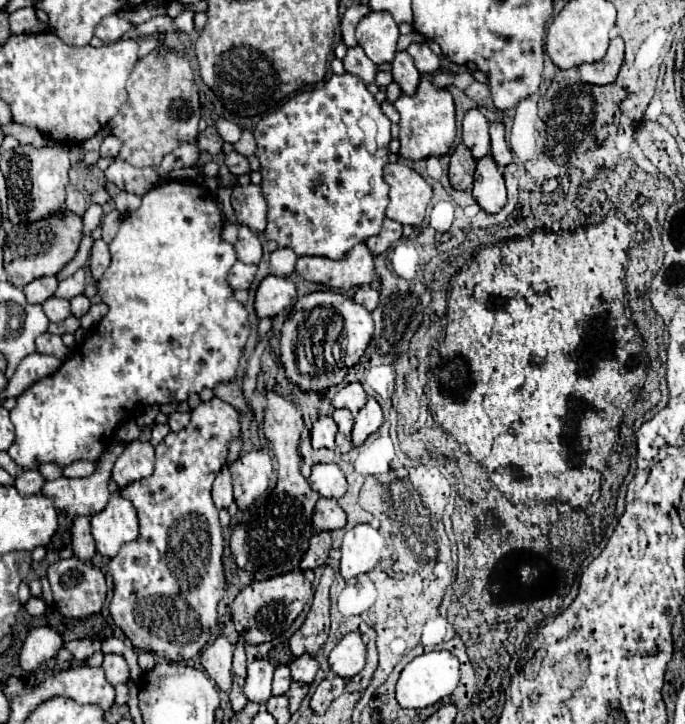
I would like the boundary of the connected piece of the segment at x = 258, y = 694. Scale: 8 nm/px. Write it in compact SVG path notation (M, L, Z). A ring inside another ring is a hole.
M256 659L248 665L248 675L244 683L244 695L248 701L264 705L270 699L270 685L272 685L274 667L266 659Z

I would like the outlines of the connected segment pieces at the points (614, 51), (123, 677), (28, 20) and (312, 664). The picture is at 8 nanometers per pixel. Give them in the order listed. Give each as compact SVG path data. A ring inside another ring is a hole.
M614 37L610 41L610 47L608 47L604 59L600 59L598 63L582 63L578 67L580 77L582 77L582 81L592 83L592 85L614 83L622 61L624 61L624 41L620 37Z
M104 655L102 669L104 669L104 673L106 673L106 681L108 681L110 685L126 683L126 681L130 679L128 663L126 663L124 657L120 657L120 655Z
M34 7L18 9L18 11L10 13L10 29L12 29L14 35L22 35L22 33L36 35L36 33L42 33L42 31L50 31L50 27L46 23L38 21Z
M304 653L300 657L296 657L290 665L290 671L292 671L292 679L294 681L300 681L300 683L312 683L314 681L314 675L318 671L318 659Z

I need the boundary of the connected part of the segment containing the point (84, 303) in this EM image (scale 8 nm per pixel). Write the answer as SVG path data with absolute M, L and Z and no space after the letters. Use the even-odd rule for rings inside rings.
M78 295L78 297L70 299L70 311L72 311L74 317L82 317L88 309L90 309L90 301L88 301L88 297Z

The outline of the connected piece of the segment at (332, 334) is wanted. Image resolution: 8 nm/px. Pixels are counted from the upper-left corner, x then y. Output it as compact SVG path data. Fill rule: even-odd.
M314 291L304 297L300 297L288 315L288 319L282 325L280 335L280 361L284 367L284 375L290 383L300 387L304 393L322 393L332 385L338 385L344 381L348 371L358 363L358 359L364 355L370 339L374 333L374 323L370 313L354 303L350 297L334 291Z

